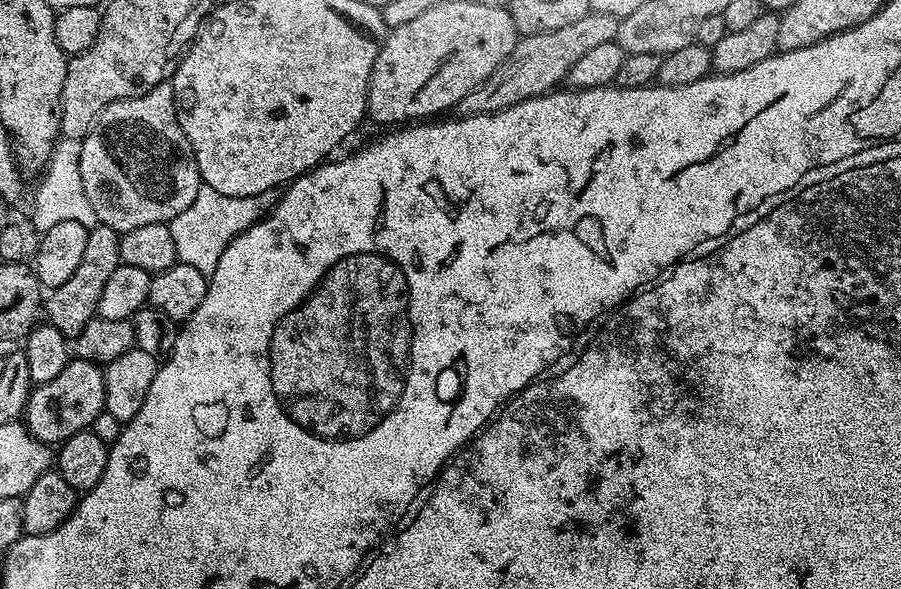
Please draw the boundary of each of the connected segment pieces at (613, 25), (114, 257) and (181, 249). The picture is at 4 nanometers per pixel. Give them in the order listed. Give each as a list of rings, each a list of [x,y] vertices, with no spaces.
[[[590,11],[578,18],[578,22],[570,22],[570,26],[546,30],[542,34],[520,36],[514,50],[501,62],[498,70],[494,70],[486,82],[470,90],[470,94],[466,94],[466,98],[456,104],[455,115],[490,114],[553,91],[567,81],[574,62],[581,60],[588,51],[595,50],[601,42],[615,40],[619,25],[620,20],[615,16]]]
[[[102,223],[88,229],[86,247],[82,250],[82,263],[74,269],[74,274],[70,274],[67,282],[62,282],[62,286],[47,293],[42,304],[47,323],[53,324],[63,336],[75,338],[82,330],[82,326],[86,326],[86,322],[96,317],[98,298],[102,298],[102,289],[110,279],[110,274],[114,274],[114,270],[118,270],[121,264],[120,237],[121,233]]]
[[[201,186],[194,202],[178,214],[178,218],[168,221],[170,235],[174,237],[174,250],[177,261],[186,266],[194,266],[202,275],[209,277],[218,266],[218,258],[222,258],[222,250],[234,242],[250,226],[254,226],[271,212],[279,202],[281,193],[277,189],[262,190],[262,194],[253,196],[231,196],[218,194],[218,190]]]

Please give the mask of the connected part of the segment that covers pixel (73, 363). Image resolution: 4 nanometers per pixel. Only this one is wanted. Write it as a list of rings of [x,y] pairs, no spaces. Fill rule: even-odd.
[[[75,358],[69,359],[66,370],[50,382],[35,385],[28,396],[26,423],[28,431],[49,446],[58,446],[70,434],[78,434],[91,429],[94,418],[104,411],[104,368],[94,362]]]

